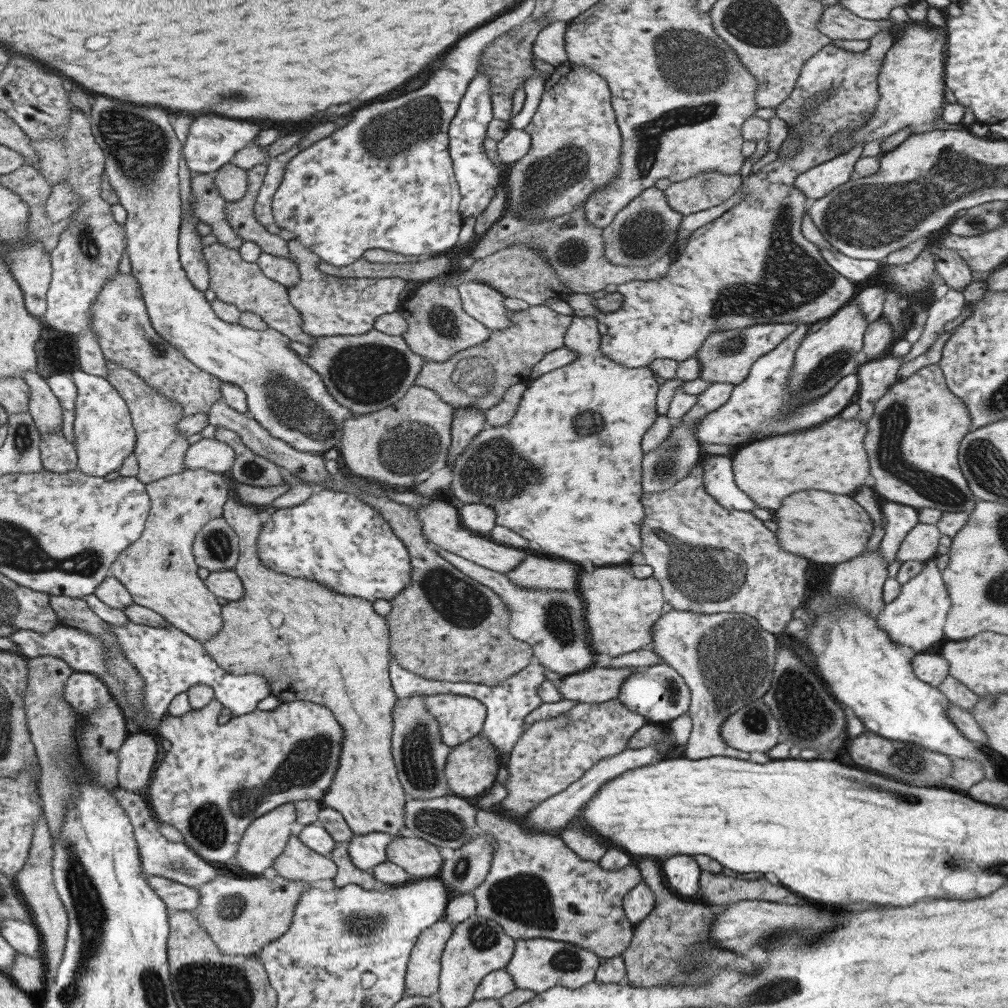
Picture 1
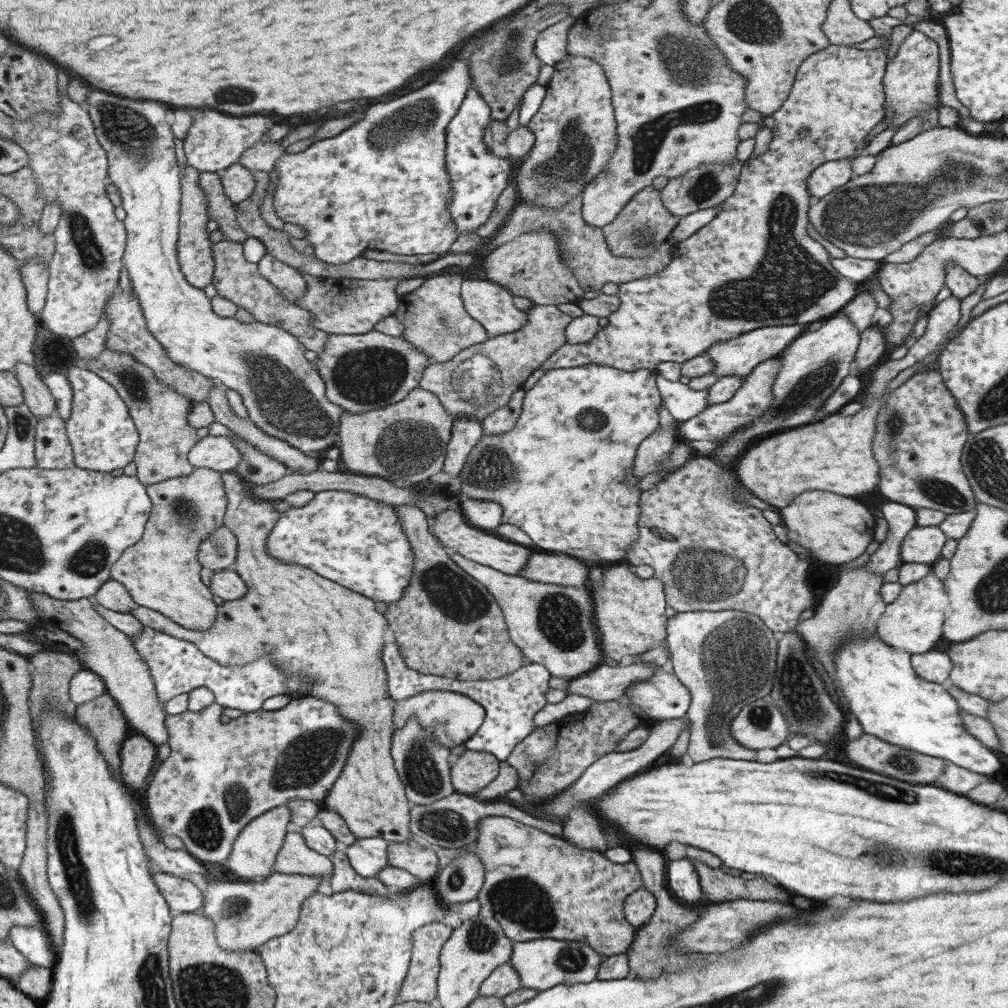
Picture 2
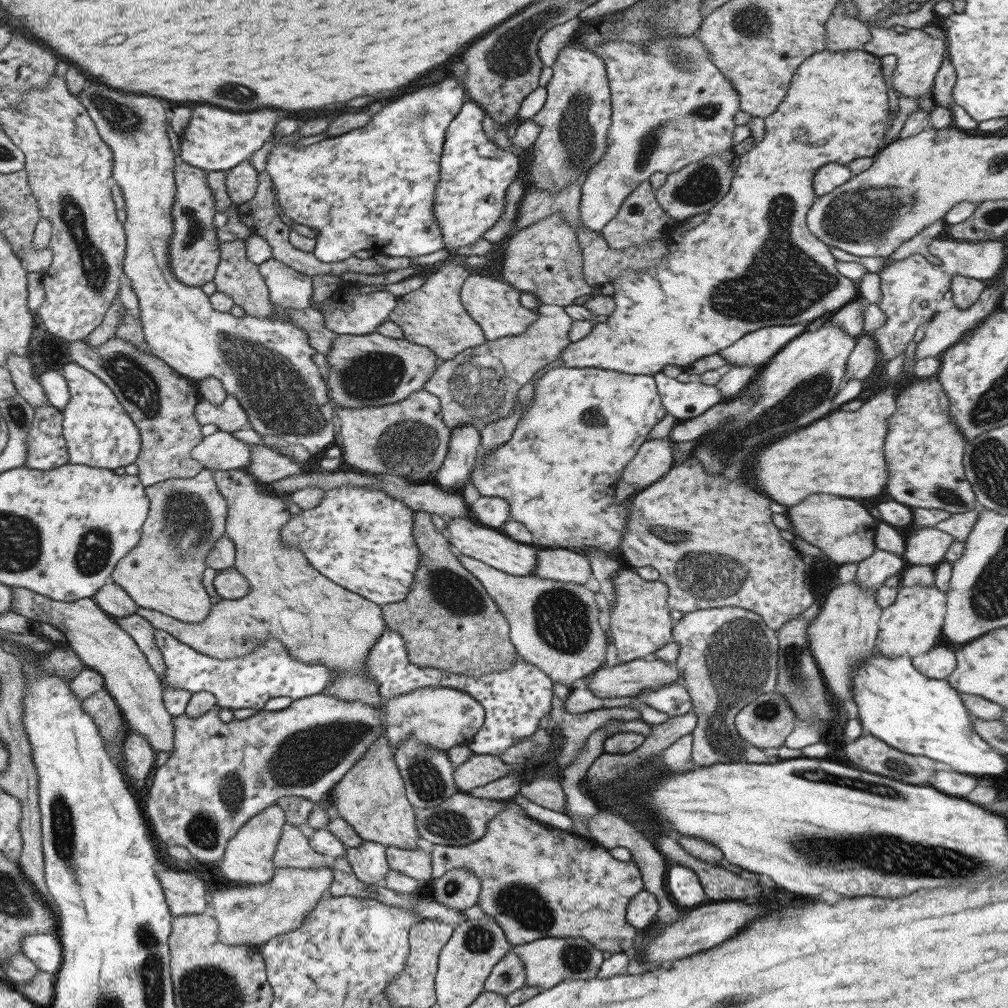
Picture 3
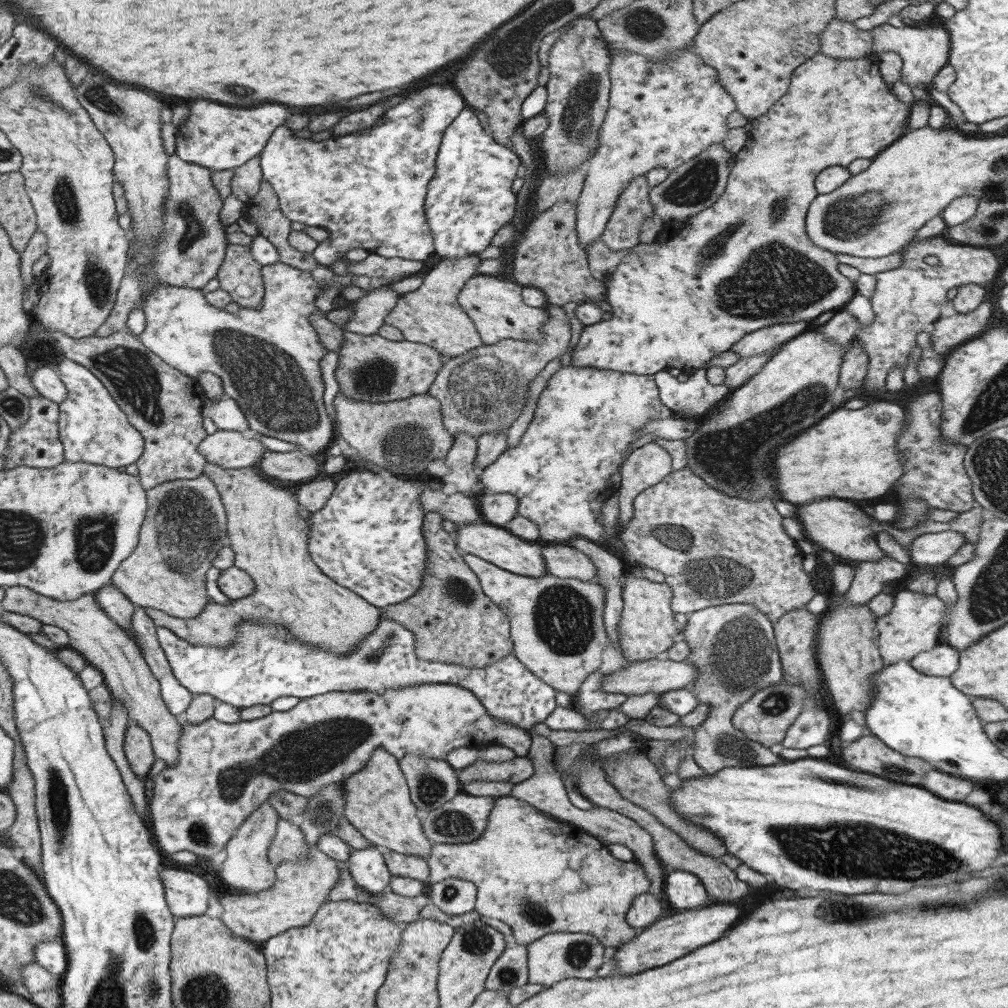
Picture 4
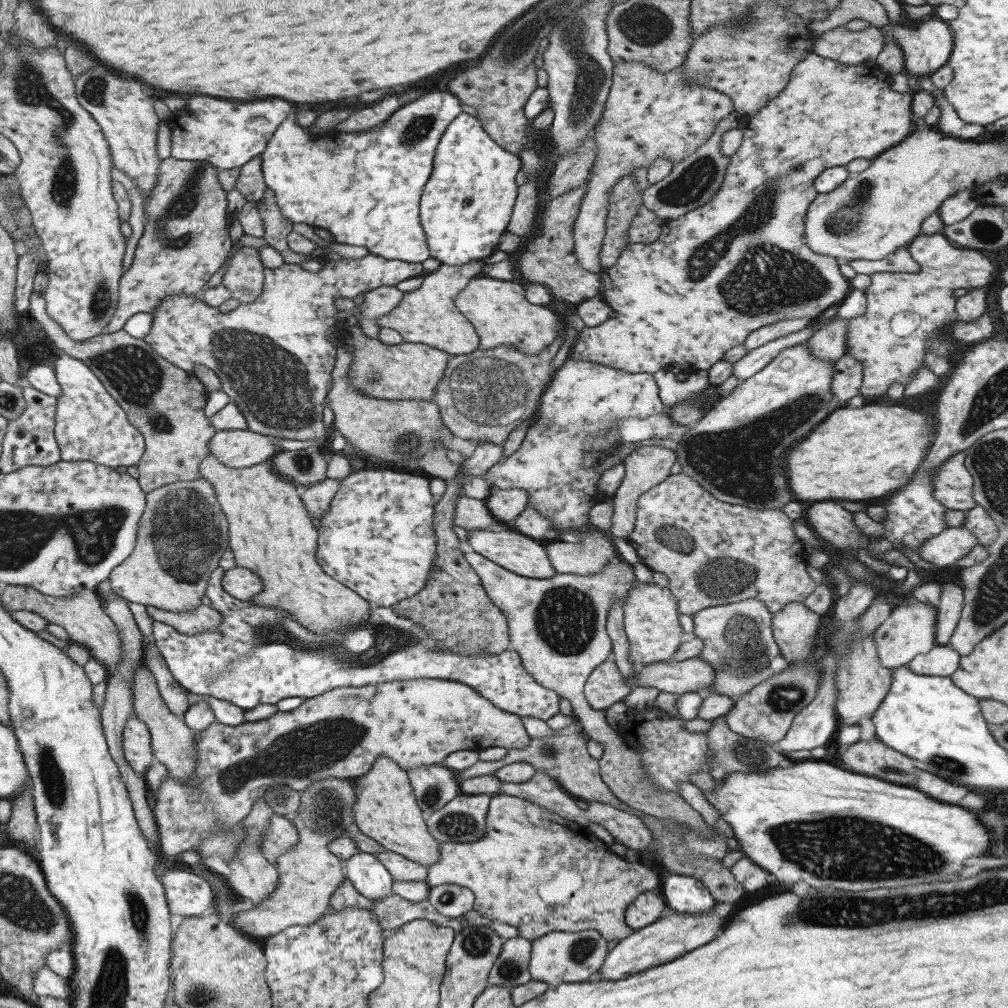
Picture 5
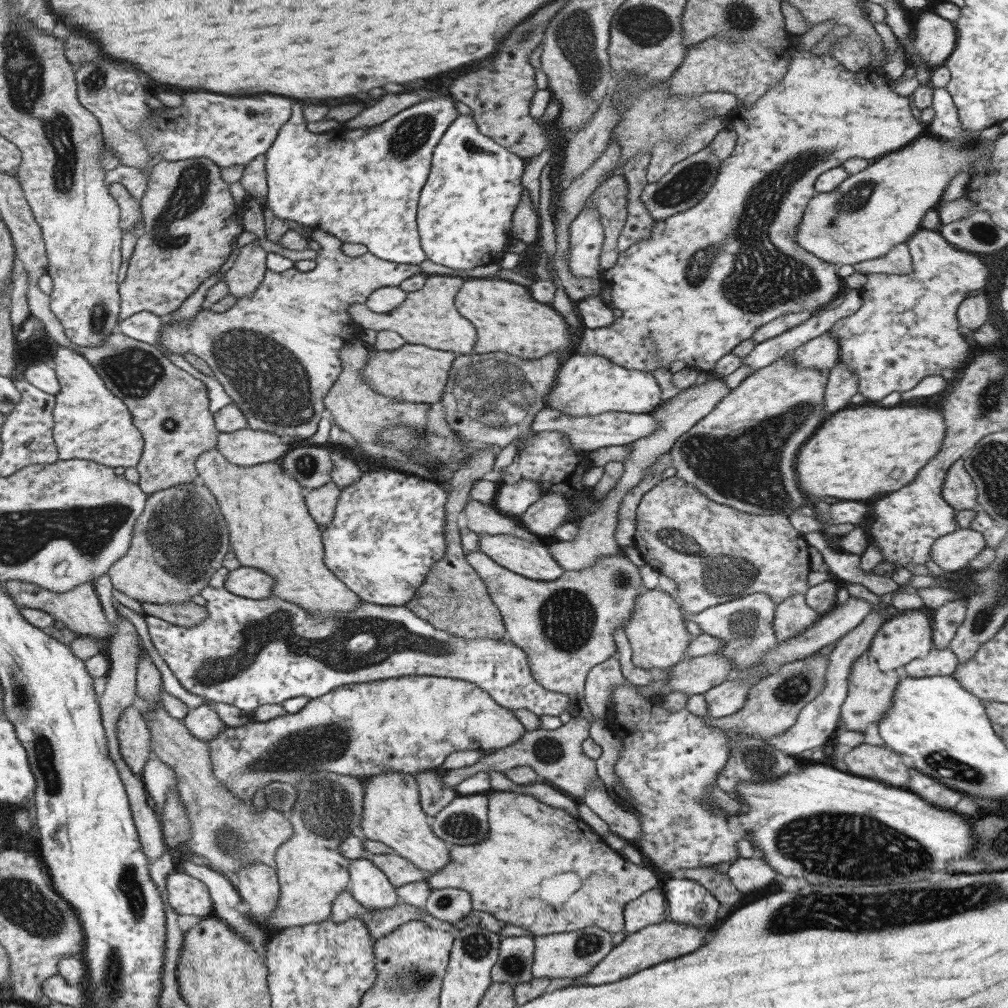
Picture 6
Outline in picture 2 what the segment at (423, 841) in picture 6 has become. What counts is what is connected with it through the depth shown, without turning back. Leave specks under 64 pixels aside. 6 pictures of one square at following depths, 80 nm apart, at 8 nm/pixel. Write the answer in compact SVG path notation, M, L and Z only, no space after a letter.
M234 471L221 472L220 475L227 499L222 524L235 536L236 542L236 557L230 569L242 578L246 593L240 599L224 600L222 604L217 604L215 620L206 631L183 628L160 612L139 605L128 613L143 627L188 640L200 650L201 654L221 665L243 666L268 654L284 674L306 676L308 680L312 680L312 685L305 696L314 696L332 704L340 716L350 720L358 728L357 740L351 744L351 752L345 760L343 770L327 791L323 803L344 821L349 832L356 837L379 837L389 843L408 841L411 804L406 800L403 786L390 756L395 701L387 692L386 672L381 660L383 634L388 627L384 614L375 611L374 602L363 595L351 592L332 580L321 578L304 566L285 564L269 556L265 550L267 535L280 513L273 509L271 501L252 498L248 492L249 483L243 481Z

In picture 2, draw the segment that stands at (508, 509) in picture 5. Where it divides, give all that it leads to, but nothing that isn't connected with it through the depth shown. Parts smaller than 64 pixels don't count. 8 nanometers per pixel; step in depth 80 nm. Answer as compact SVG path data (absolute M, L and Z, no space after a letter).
M461 499L459 511L469 525L487 531L499 526L501 522L501 507L490 500Z

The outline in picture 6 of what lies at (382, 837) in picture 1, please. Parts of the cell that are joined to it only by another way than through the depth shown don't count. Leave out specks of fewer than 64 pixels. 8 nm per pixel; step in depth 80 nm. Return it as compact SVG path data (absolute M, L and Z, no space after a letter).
M368 855L348 859L348 871L348 891L366 909L388 909L397 902L396 888L389 884L385 874L371 862Z

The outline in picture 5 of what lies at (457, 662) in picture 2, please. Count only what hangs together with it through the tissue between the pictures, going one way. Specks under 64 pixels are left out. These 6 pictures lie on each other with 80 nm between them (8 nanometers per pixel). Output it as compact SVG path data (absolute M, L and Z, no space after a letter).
M478 441L476 447L456 474L445 480L446 489L440 500L434 504L432 514L435 552L427 580L423 588L408 599L393 606L395 612L418 624L436 642L440 652L456 654L499 654L509 648L506 618L485 594L480 580L470 564L464 559L457 536L452 531L454 524L454 502L460 494L460 480L467 475L483 476L486 470L502 458L502 444Z

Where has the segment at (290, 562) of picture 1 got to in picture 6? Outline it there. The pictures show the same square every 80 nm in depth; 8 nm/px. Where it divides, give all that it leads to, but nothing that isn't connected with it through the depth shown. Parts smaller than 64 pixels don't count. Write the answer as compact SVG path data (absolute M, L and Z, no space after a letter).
M395 470L368 471L357 482L339 491L333 518L321 528L325 568L328 568L362 602L381 606L407 604L421 586L431 564L445 552L444 504L446 488L437 487L435 480L408 475Z

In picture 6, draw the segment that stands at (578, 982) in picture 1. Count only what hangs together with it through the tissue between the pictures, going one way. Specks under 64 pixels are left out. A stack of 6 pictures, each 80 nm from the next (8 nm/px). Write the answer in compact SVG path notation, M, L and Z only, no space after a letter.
M587 926L573 932L560 932L532 937L532 978L571 978L587 974L613 947L611 934L603 928Z

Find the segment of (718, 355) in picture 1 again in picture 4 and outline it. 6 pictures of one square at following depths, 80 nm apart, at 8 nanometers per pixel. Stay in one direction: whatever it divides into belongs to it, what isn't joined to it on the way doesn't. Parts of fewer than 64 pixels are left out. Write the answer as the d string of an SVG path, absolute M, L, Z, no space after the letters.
M800 321L770 325L766 328L749 332L739 342L732 344L729 349L739 356L739 358L747 358L754 354L763 354L804 333L807 323L807 321Z

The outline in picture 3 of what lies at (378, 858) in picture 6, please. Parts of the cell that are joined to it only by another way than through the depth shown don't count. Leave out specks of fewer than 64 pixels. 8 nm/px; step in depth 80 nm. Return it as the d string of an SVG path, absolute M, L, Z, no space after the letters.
M388 846L385 849L386 863L388 868L395 872L401 872L415 881L431 881L430 855L422 849L404 849Z

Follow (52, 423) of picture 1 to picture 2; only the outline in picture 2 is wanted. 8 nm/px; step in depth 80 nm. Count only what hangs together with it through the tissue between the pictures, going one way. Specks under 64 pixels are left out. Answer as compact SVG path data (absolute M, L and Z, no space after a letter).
M17 363L13 373L22 388L23 404L36 420L46 418L55 411L55 402L42 377L35 371L34 365Z

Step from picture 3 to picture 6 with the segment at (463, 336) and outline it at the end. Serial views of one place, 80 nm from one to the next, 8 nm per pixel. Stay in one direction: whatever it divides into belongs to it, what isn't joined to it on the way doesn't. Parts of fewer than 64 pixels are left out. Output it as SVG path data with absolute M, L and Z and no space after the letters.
M449 270L440 275L426 276L423 288L409 292L398 308L377 314L369 311L364 304L349 306L348 314L360 328L379 333L381 330L395 332L405 343L420 344L438 351L469 355L475 343L476 331L468 320L461 316L454 306L455 295L465 282L464 273Z

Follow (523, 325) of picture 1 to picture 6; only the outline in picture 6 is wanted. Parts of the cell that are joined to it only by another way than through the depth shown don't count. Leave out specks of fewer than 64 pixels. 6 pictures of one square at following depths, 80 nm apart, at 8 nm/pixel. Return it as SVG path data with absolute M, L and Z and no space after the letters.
M503 351L480 355L456 355L450 366L448 382L444 384L443 394L441 394L443 418L449 428L462 436L465 441L487 442L499 447L515 445L516 450L520 451L536 433L532 431L530 422L539 410L545 408L546 396L554 385L558 367L558 360L553 353L533 360L519 359Z

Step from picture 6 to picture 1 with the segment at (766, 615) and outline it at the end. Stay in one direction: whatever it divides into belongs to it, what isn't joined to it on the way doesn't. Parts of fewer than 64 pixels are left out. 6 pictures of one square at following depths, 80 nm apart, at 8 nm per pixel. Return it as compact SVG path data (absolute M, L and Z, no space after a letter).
M671 610L662 613L652 624L652 642L648 648L668 664L690 690L690 703L687 714L692 722L690 735L683 750L684 758L701 760L711 756L725 756L737 760L748 760L749 753L727 747L719 736L720 724L725 717L733 714L738 708L761 698L770 687L774 656L778 642L773 633L765 632L756 621L745 614L737 612L719 612L701 614L691 611Z

